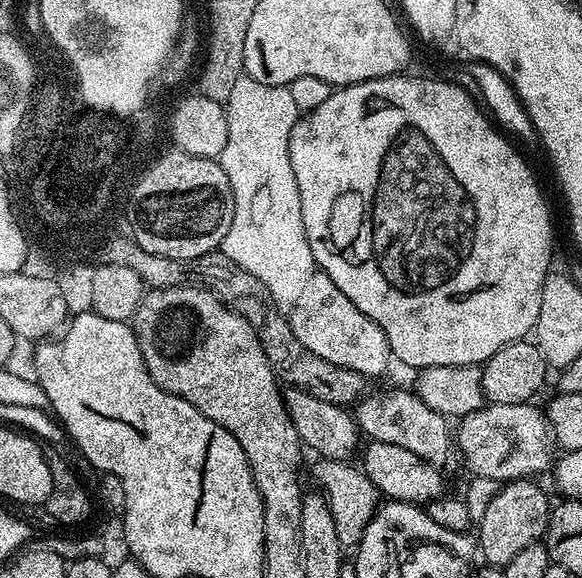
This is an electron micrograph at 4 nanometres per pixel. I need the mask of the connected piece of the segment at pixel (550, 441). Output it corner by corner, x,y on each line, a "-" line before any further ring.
526,402
523,404
490,404
475,410
471,414
460,417
458,427
455,432
455,444
459,449
459,456
465,459
465,464
477,476
482,476
485,480
499,480
498,482
508,482
520,480
522,478
533,478
536,472
548,473
554,467
555,441
549,430
549,421
545,419
545,413
540,407
536,408
536,403

